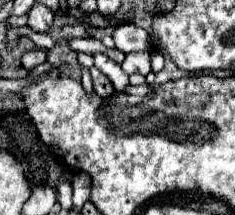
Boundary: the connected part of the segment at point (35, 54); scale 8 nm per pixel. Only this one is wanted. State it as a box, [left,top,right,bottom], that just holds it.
[22,49,46,69]

